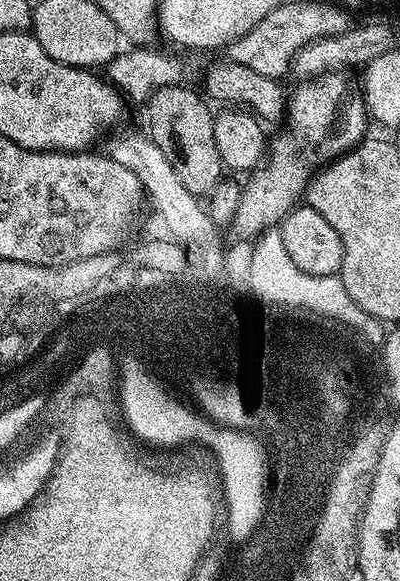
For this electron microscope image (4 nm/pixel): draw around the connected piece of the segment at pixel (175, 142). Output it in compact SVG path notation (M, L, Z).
M186 84L166 85L156 89L144 104L146 116L148 118L148 135L161 148L166 158L168 158L176 174L184 182L186 190L190 191L194 197L200 198L208 195L224 174L224 165L218 156L217 144L213 138L213 111L210 112L205 97L197 91L187 87Z

